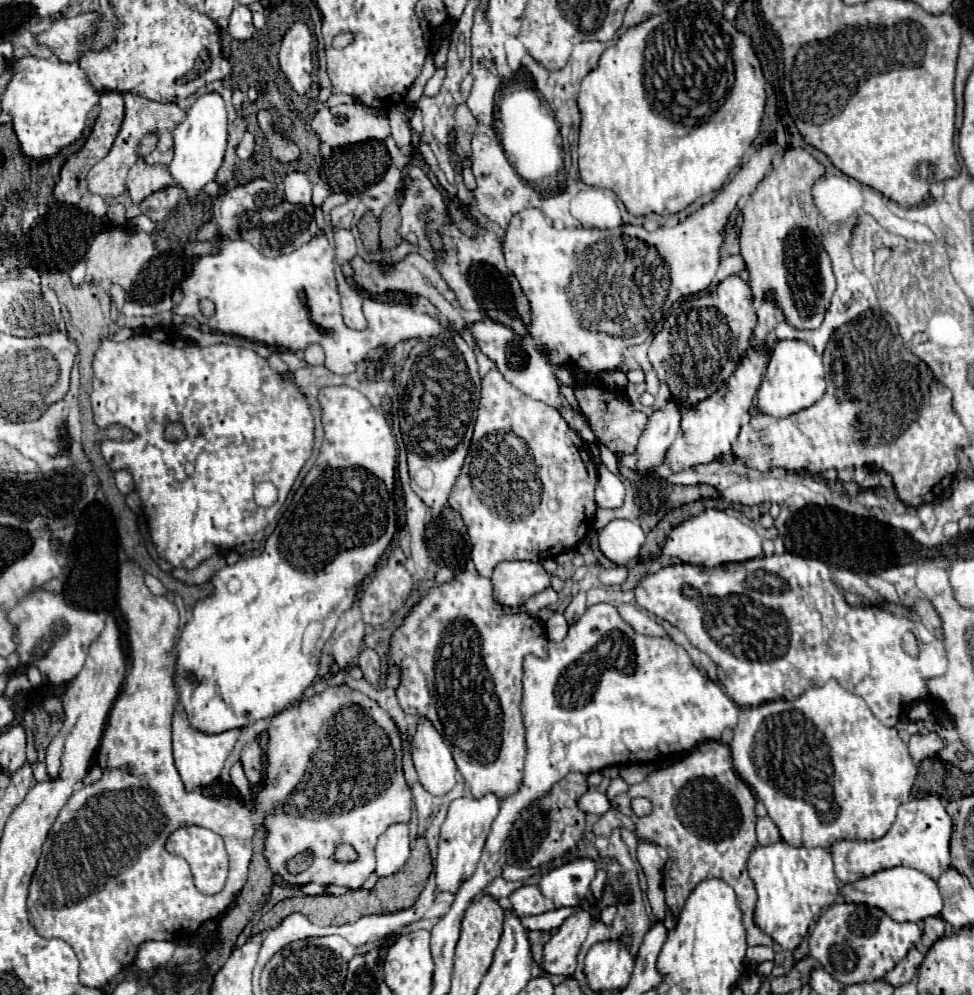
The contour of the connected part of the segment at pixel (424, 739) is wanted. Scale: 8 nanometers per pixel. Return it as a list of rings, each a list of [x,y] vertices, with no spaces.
[[[421,721],[411,741],[413,765],[419,783],[431,795],[445,795],[457,783],[457,765],[441,735],[429,721]]]

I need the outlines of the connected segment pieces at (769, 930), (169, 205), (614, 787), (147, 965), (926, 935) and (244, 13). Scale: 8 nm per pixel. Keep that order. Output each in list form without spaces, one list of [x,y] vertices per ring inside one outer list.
[[[785,841],[769,847],[759,845],[749,857],[749,877],[757,891],[753,911],[755,925],[785,951],[795,951],[799,947],[821,911],[833,905],[839,895],[839,881],[833,873],[831,853],[821,847],[795,849]]]
[[[173,185],[173,187],[167,187],[167,189],[161,189],[161,191],[155,191],[151,193],[149,197],[145,197],[139,205],[141,213],[147,215],[151,221],[161,221],[169,215],[169,211],[177,205],[179,197],[183,195],[183,191]]]
[[[617,777],[617,779],[613,779],[613,781],[611,781],[611,785],[609,785],[609,789],[607,789],[607,799],[613,803],[613,799],[615,799],[617,795],[625,793],[627,789],[629,789],[629,785],[627,785],[621,777]]]
[[[149,941],[139,947],[135,965],[143,971],[157,971],[159,967],[165,967],[175,951],[175,943],[169,941]]]
[[[929,917],[923,921],[925,927],[923,927],[923,937],[921,937],[921,943],[917,945],[917,949],[921,953],[927,953],[931,949],[931,945],[941,939],[945,935],[945,923],[941,917]]]
[[[237,5],[233,15],[229,17],[229,33],[233,39],[247,41],[255,35],[255,27],[251,23],[251,11],[245,5]]]

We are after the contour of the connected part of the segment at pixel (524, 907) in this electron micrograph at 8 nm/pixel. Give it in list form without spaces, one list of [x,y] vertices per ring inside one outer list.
[[[525,885],[521,889],[517,889],[511,897],[509,897],[513,911],[517,911],[519,917],[531,917],[531,915],[541,915],[547,911],[547,901],[541,895],[539,887],[535,885]]]

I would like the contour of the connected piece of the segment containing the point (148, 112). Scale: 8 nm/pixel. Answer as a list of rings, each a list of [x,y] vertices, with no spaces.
[[[124,93],[123,100],[125,119],[123,119],[121,131],[119,131],[109,155],[103,157],[97,165],[93,165],[87,175],[89,193],[101,195],[101,197],[119,197],[125,193],[123,185],[125,185],[127,171],[137,161],[141,137],[145,137],[147,133],[157,133],[159,141],[157,141],[157,147],[145,157],[145,161],[147,163],[169,163],[169,159],[173,157],[173,129],[185,119],[185,111],[181,111],[177,105],[161,105],[161,103],[143,99],[143,97],[132,93]]]

